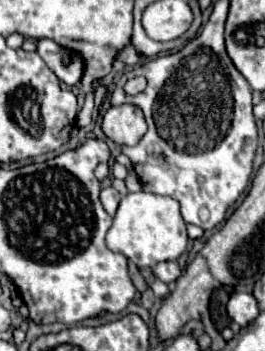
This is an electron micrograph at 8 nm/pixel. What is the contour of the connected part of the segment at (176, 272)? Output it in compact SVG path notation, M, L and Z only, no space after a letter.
M176 261L158 263L152 271L154 271L154 275L156 275L160 281L164 281L164 283L172 283L172 281L176 281L176 279L182 275L182 271L180 271L180 267L178 267Z

